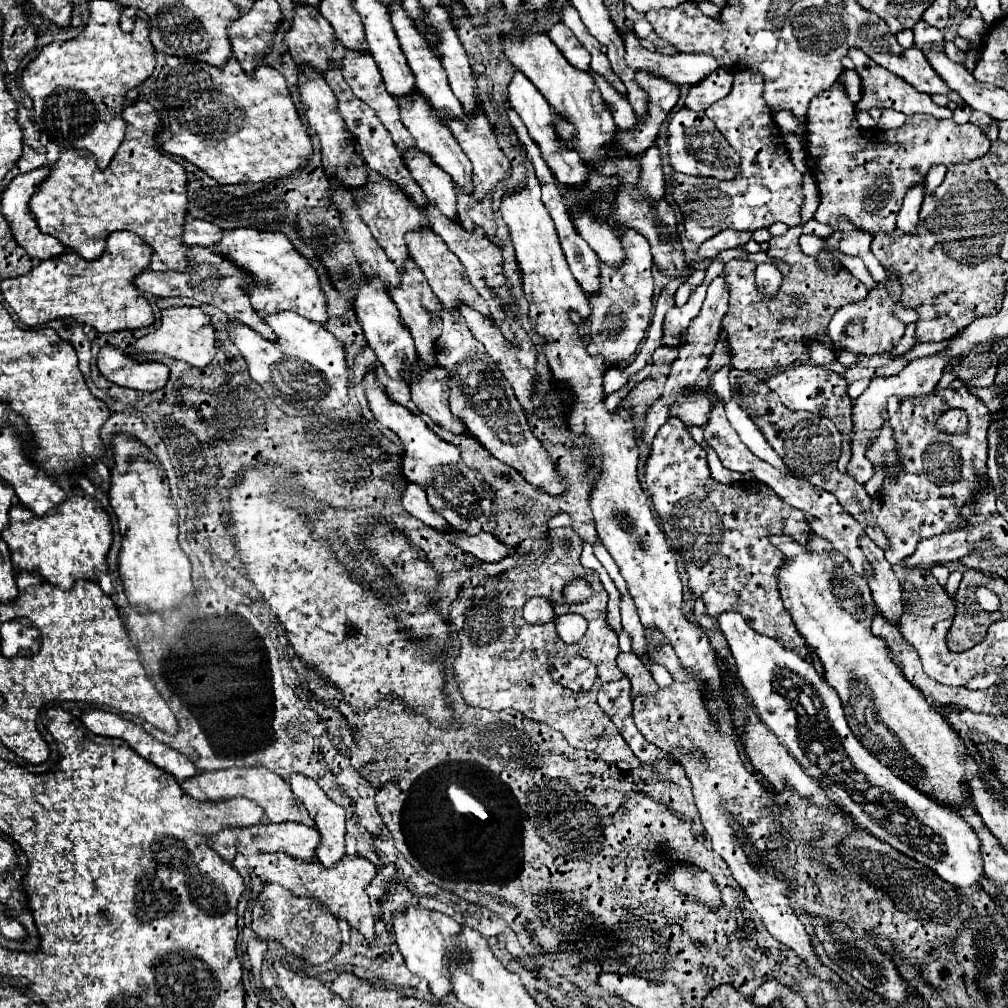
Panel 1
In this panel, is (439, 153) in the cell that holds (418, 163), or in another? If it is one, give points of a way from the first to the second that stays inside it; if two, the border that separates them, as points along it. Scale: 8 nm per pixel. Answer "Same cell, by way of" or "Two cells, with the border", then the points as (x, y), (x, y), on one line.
Two cells, with the border (417, 150), (428, 154), (432, 163), (435, 163), (452, 177), (456, 187)

